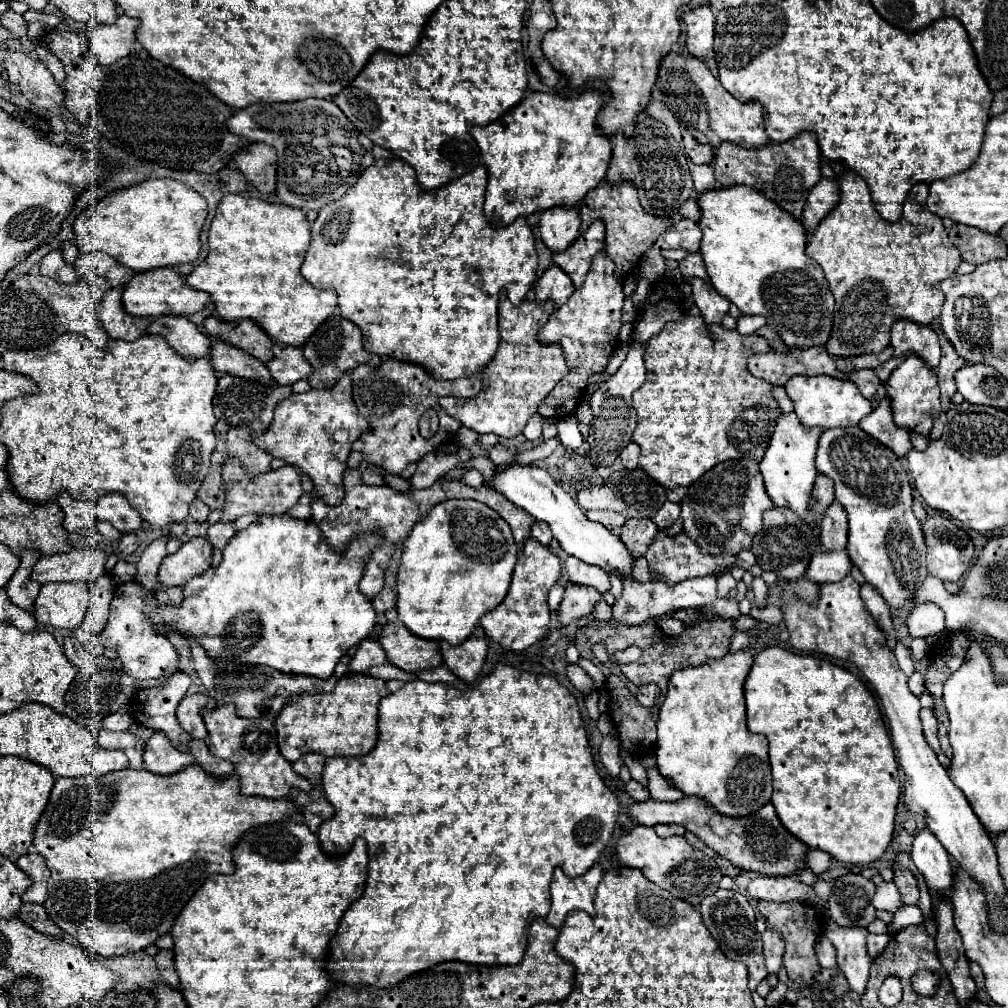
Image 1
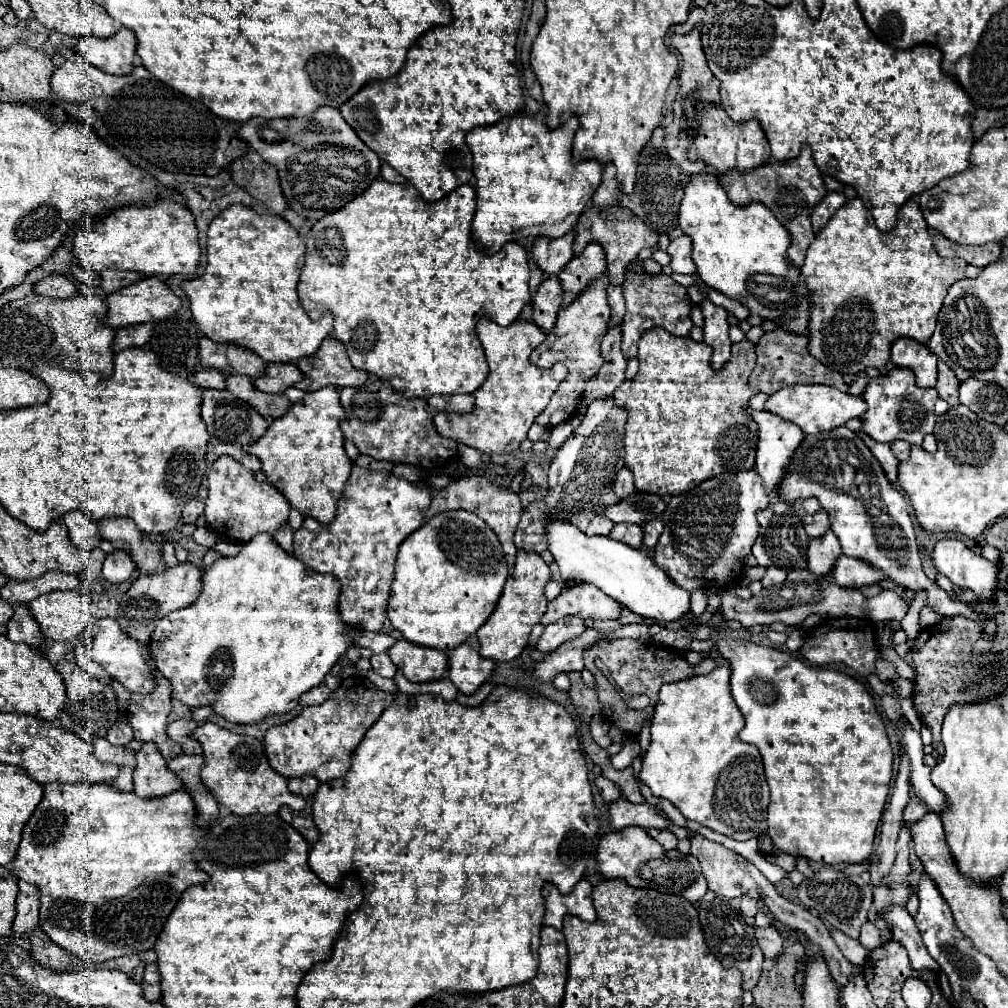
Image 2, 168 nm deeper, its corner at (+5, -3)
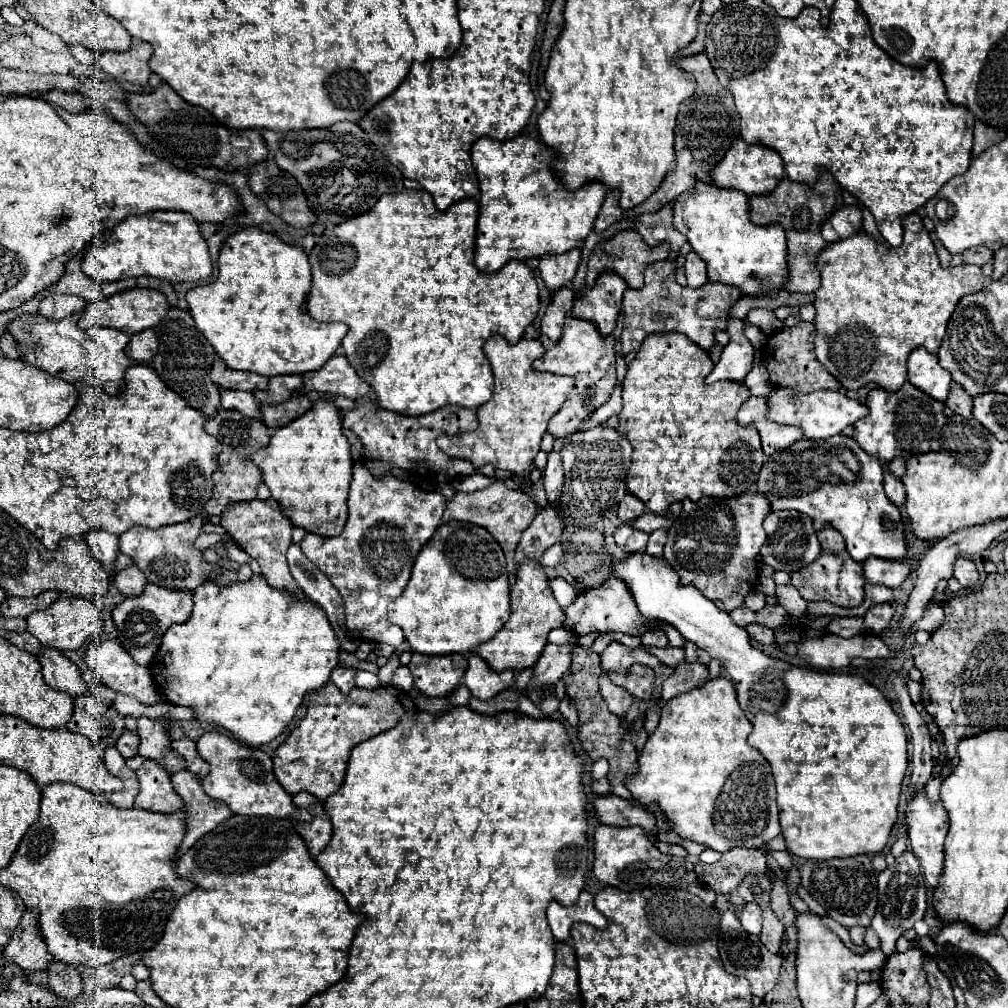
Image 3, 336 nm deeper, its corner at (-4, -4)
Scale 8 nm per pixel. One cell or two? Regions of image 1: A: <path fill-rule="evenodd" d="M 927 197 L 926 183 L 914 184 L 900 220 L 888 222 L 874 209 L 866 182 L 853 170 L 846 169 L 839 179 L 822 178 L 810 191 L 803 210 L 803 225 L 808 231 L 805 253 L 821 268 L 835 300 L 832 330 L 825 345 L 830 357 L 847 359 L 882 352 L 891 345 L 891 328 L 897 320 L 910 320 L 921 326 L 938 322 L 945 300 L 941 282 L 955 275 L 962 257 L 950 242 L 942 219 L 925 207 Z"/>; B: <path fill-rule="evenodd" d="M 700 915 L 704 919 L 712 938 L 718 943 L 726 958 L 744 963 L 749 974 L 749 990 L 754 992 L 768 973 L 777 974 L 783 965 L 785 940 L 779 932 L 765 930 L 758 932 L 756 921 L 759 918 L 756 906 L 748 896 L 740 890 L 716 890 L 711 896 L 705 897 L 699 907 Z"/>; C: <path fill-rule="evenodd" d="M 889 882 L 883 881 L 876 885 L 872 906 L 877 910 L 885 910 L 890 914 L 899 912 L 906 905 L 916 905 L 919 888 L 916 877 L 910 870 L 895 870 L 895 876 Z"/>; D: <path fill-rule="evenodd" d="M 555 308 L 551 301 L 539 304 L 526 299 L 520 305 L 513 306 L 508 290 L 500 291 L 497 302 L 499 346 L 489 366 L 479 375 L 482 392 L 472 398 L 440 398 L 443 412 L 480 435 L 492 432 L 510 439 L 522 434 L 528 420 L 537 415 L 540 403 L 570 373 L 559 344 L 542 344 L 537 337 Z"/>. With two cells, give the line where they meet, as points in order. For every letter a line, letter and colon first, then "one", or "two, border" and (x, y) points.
A: two, border (837, 179), (839, 202), (808, 234)
B: two, border (761, 934), (762, 955), (768, 972)
C: two, border (893, 879), (901, 894), (901, 899), (907, 904)
D: one

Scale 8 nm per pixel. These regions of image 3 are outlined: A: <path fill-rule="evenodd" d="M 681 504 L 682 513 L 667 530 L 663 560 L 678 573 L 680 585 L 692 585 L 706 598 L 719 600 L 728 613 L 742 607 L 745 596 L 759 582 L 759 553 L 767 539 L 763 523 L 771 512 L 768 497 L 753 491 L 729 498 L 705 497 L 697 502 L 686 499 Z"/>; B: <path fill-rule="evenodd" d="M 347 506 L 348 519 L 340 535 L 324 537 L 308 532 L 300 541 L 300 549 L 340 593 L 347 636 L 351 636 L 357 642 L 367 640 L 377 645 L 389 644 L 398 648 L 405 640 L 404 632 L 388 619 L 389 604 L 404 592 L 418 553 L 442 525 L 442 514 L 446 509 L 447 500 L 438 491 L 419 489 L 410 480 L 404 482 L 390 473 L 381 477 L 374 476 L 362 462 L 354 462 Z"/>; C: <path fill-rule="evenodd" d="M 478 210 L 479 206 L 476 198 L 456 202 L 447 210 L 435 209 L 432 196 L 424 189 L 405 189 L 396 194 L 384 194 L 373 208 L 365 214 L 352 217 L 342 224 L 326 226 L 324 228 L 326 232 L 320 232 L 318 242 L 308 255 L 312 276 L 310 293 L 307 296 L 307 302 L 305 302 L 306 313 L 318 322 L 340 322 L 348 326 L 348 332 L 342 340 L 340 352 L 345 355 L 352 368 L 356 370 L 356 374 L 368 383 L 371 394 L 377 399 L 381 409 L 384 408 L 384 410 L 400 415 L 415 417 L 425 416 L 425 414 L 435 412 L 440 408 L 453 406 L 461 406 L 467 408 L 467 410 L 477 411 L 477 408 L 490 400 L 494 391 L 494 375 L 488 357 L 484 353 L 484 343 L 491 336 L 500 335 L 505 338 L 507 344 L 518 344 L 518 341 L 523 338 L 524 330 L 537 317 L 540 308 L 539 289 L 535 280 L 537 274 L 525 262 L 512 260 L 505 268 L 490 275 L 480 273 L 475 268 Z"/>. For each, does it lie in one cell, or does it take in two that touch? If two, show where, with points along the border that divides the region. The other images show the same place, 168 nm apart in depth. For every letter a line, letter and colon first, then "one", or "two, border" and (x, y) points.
A: one
B: one
C: one

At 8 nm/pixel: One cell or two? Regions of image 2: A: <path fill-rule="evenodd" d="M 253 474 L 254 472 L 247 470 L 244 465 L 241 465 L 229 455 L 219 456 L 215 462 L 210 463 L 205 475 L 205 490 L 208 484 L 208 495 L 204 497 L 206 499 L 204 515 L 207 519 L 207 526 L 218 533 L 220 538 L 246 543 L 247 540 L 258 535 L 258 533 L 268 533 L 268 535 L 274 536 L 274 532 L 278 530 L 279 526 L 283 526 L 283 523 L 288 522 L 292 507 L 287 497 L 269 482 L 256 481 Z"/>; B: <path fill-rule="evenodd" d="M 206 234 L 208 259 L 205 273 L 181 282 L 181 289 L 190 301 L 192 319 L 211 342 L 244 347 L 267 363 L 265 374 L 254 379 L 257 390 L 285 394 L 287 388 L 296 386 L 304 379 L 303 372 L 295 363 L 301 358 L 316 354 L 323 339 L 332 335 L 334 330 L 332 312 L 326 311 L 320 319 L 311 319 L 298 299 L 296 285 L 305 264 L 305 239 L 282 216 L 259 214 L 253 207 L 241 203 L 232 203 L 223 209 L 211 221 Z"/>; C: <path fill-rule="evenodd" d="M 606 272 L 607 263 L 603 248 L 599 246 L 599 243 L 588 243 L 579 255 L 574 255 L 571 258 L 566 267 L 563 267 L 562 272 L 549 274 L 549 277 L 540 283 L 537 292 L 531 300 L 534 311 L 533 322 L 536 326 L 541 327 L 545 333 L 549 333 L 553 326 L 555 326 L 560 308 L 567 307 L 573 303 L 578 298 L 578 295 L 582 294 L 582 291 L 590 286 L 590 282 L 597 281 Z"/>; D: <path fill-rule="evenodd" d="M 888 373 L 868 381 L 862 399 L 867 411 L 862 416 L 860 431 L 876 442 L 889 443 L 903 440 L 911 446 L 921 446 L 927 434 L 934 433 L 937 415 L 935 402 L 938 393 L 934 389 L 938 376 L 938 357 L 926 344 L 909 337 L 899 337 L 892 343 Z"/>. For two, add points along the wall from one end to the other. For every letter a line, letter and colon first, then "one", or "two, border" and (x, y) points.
A: one
B: two, border (267, 363), (269, 361), (292, 361), (294, 363)
C: two, border (557, 274), (556, 276), (563, 292), (562, 307)
D: two, border (891, 366), (906, 366), (915, 376), (915, 381), (919, 386), (933, 388)

